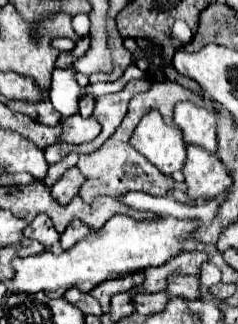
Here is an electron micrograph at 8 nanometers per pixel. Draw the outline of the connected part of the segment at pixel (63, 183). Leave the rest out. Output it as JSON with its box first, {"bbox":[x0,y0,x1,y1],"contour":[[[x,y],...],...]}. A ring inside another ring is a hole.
{"bbox":[52,167,86,203],"contour":[[[78,167],[66,169],[64,175],[52,187],[52,197],[58,203],[70,203],[78,195],[78,191],[80,191],[80,187],[82,187],[84,181],[86,181],[86,177],[78,171]]]}

